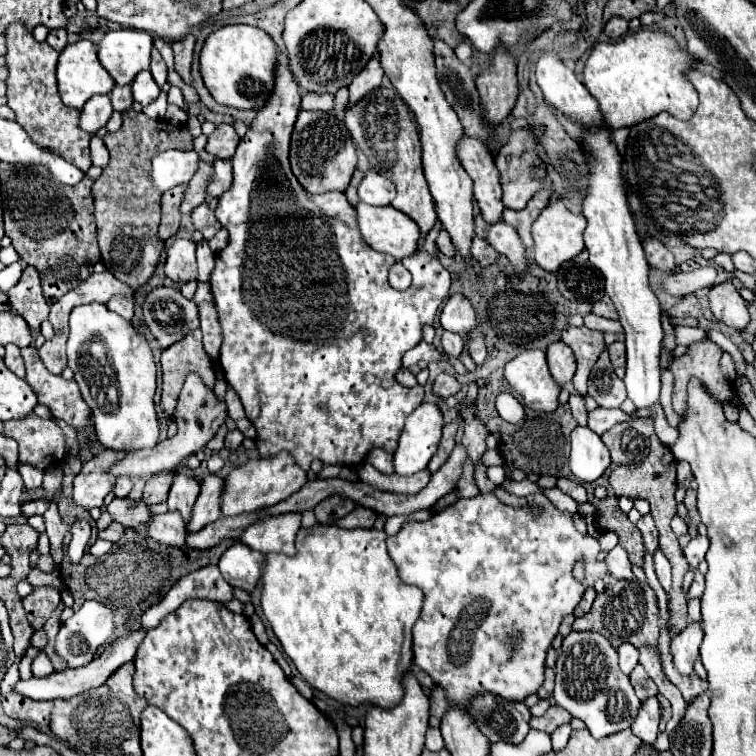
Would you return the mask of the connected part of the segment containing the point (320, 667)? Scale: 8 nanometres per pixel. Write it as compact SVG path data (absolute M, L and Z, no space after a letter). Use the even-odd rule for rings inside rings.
M312 525L308 529L306 535L306 527L300 529L300 533L296 535L296 555L282 555L282 553L268 553L266 555L266 563L262 567L262 597L260 597L260 605L262 605L262 613L268 619L274 635L278 637L278 641L282 643L284 653L294 661L296 669L300 671L300 675L318 691L326 693L328 697L348 703L348 705L360 705L360 703L372 703L378 707L394 707L394 703L398 703L398 699L402 699L402 685L400 679L404 675L404 671L412 665L412 627L418 619L418 613L422 609L422 591L418 587L406 585L404 581L400 581L398 571L394 561L388 555L386 549L386 533L384 531L376 531L376 529L340 529L338 525Z

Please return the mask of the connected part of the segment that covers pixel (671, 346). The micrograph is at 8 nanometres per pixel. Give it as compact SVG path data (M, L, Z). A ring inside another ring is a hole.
M663 312L661 316L661 323L664 330L663 347L669 351L673 351L677 346L674 339L674 327L669 323L669 314Z

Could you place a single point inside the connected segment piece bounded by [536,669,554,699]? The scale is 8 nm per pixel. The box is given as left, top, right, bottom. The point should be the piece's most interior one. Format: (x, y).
(545, 692)

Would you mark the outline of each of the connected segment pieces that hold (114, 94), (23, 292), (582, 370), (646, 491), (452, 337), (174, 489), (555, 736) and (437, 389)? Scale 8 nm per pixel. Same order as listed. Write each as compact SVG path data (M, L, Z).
M124 85L124 87L114 87L114 91L110 91L110 99L112 99L112 107L114 111L126 111L130 109L132 105L132 91L130 91L130 85Z
M24 265L22 279L18 281L16 287L8 291L8 299L12 305L12 311L22 315L28 323L30 329L38 329L44 319L48 319L50 305L46 303L40 287L40 277L38 271L30 265Z
M566 327L562 331L562 341L572 347L576 355L576 375L572 379L574 389L580 395L586 395L586 381L592 371L592 365L598 361L598 355L606 349L604 343L604 333L602 331L592 331L588 327Z
M650 417L646 419L634 419L634 421L624 421L624 423L618 423L614 425L612 429L608 429L604 435L602 435L602 441L606 443L608 449L618 449L620 447L620 437L622 437L622 431L628 429L628 427L634 427L640 435L648 437L650 439L650 453L648 457L644 459L644 465L624 465L624 467L616 467L612 469L610 473L610 485L614 489L614 493L618 497L630 497L630 499L646 499L650 503L650 513L656 521L656 527L658 527L658 533L660 533L660 549L662 553L668 557L668 561L672 563L672 591L670 591L670 625L672 625L672 633L678 633L682 631L686 625L688 625L688 615L686 615L686 595L682 593L682 577L684 573L688 571L688 563L682 555L682 549L678 545L678 539L676 535L672 533L670 529L670 521L672 517L676 515L676 499L674 499L674 493L676 493L676 459L672 455L672 451L660 443L658 435L654 433L654 423L650 421Z
M444 331L444 335L442 335L442 349L444 349L444 353L448 357L460 357L462 347L464 347L464 339L460 335Z
M176 473L176 475L174 475L174 483L172 483L172 487L170 487L168 501L166 501L166 503L168 503L168 509L170 509L170 511L178 511L178 513L182 515L184 523L188 523L198 493L200 493L200 485L196 483L194 477Z
M560 725L560 727L558 727L554 733L552 733L552 745L554 745L554 751L562 749L562 747L568 743L570 733L572 733L570 725Z
M446 373L438 375L434 381L434 395L438 397L448 397L448 395L456 395L460 391L460 383L456 381L456 377L450 377Z

